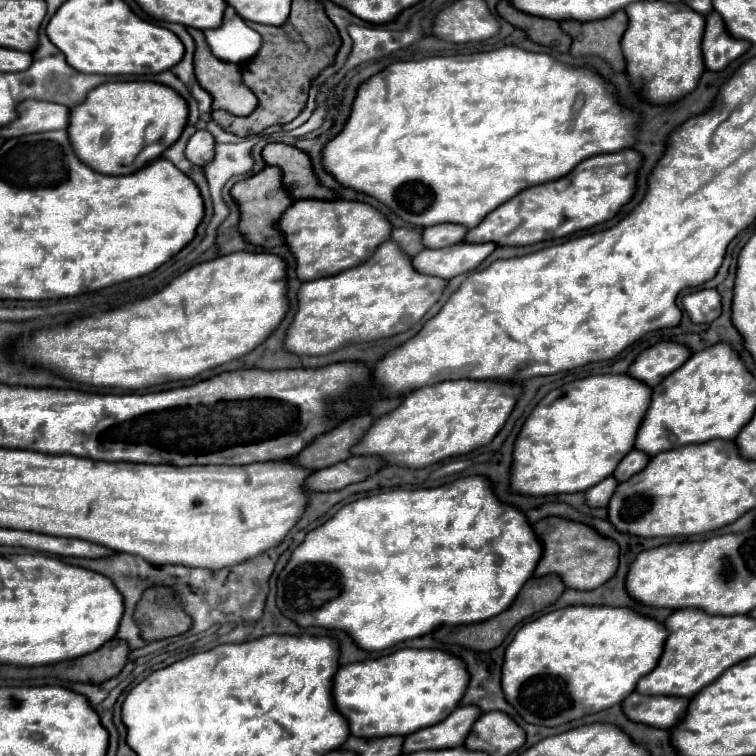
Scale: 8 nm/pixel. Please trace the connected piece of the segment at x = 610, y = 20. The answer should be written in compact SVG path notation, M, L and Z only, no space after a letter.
M620 10L604 20L594 22L560 22L560 28L572 38L570 54L574 58L600 56L614 72L624 72L626 62L620 50L620 40L626 30L626 14Z

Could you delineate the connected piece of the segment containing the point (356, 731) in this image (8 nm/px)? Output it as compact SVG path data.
M404 648L376 660L340 668L334 676L332 700L336 710L346 718L352 736L408 736L450 716L460 704L468 680L470 676L460 658L442 650Z

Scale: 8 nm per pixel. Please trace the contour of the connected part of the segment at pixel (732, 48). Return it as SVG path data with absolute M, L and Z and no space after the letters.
M710 12L706 16L706 32L702 40L706 70L712 70L712 72L724 70L732 60L742 56L748 48L750 48L750 42L736 40L726 32L718 12Z

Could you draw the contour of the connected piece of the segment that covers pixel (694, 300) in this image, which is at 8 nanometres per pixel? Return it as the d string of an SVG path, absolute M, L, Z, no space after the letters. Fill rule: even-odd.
M698 290L698 292L692 292L692 294L684 296L682 304L684 304L684 310L688 312L690 320L696 322L696 324L710 324L722 312L720 296L718 296L716 290Z

